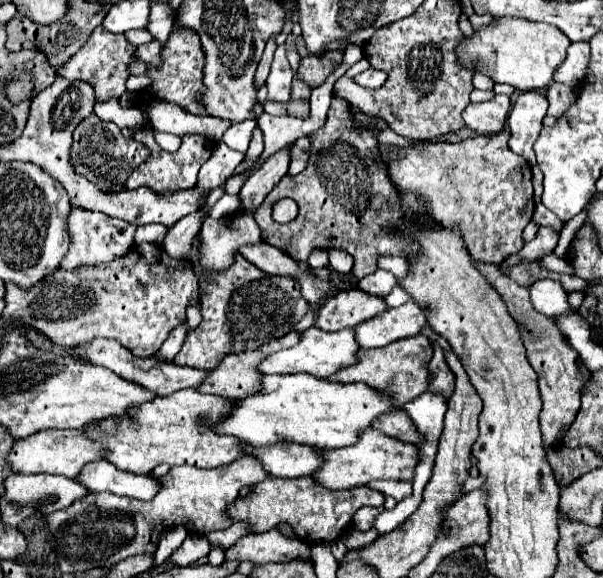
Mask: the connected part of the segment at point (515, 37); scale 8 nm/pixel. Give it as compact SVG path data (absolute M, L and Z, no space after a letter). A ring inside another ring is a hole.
M504 17L494 21L490 27L476 31L472 39L464 39L462 45L458 45L458 59L462 61L464 67L476 69L488 77L492 77L496 83L508 83L520 91L532 91L532 89L544 89L552 83L556 69L564 63L566 51L570 47L570 41L564 37L562 31L554 29L552 25L546 23L532 23L526 19L512 19Z

